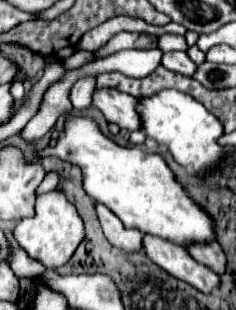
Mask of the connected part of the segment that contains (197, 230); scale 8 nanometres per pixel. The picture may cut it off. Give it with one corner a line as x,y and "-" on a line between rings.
69,114
65,128
51,150
47,147
37,152
38,158
53,154
83,170
83,190
99,204
111,208
127,228
137,228
143,234
167,238
175,244
187,246
187,242
207,242
215,238
213,222
189,198
185,188
173,178
173,172
159,154
143,148
123,148
107,138
95,120

